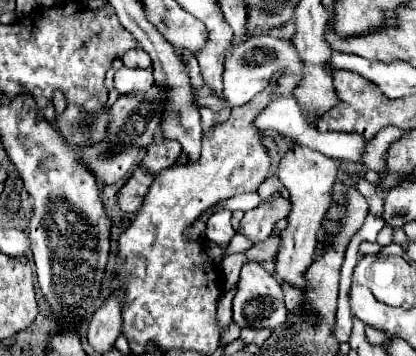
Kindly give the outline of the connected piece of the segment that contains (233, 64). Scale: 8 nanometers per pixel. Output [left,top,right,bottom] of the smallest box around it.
[192,35,302,113]

